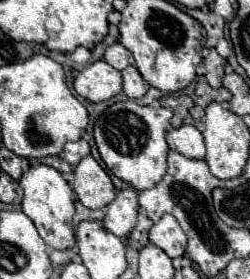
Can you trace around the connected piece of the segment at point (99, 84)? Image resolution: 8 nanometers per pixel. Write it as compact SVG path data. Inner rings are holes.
M93 61L75 77L73 87L83 99L107 101L121 93L121 73L105 61Z

